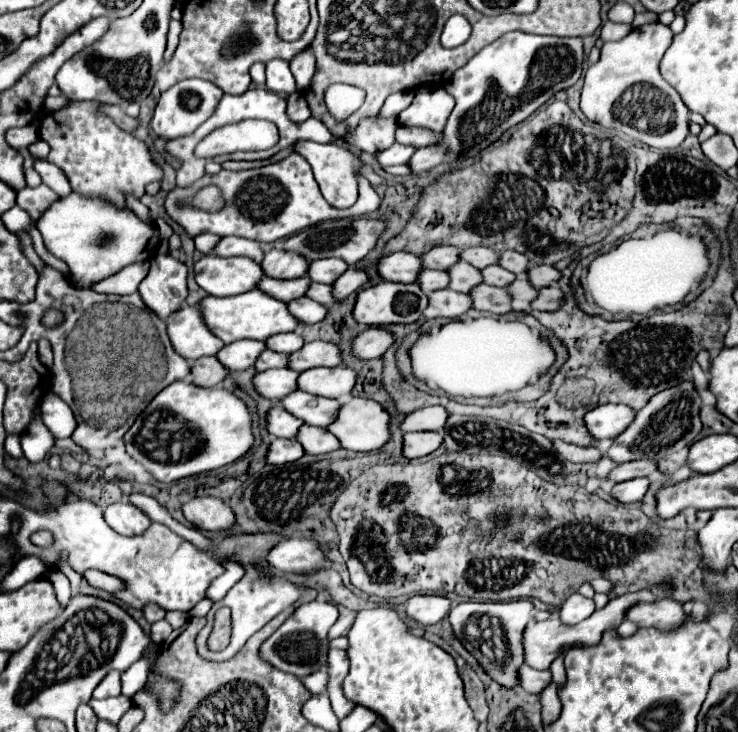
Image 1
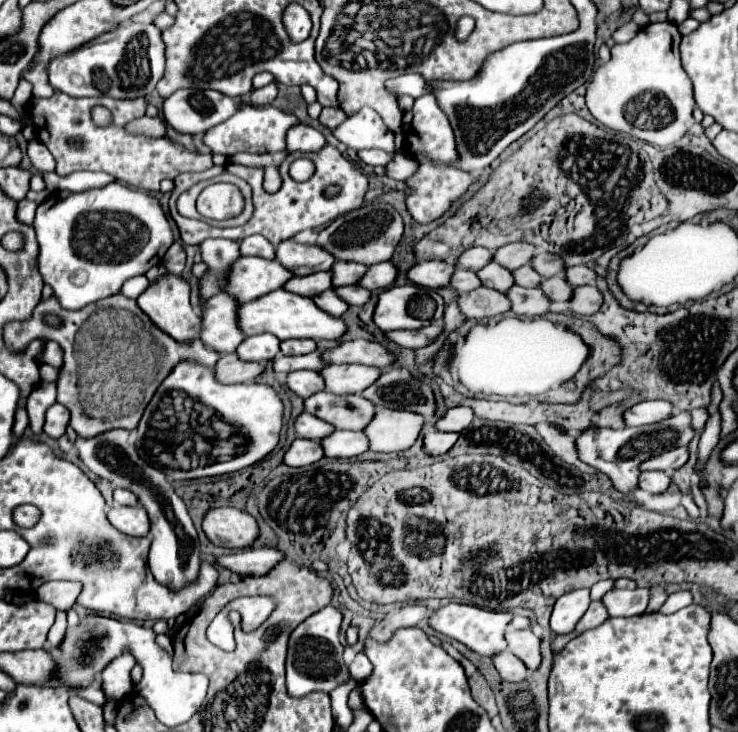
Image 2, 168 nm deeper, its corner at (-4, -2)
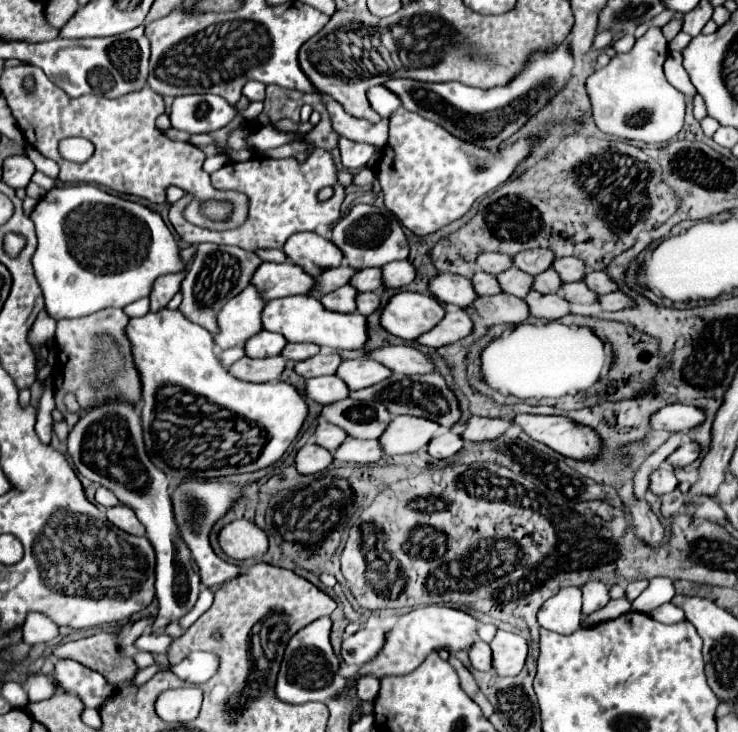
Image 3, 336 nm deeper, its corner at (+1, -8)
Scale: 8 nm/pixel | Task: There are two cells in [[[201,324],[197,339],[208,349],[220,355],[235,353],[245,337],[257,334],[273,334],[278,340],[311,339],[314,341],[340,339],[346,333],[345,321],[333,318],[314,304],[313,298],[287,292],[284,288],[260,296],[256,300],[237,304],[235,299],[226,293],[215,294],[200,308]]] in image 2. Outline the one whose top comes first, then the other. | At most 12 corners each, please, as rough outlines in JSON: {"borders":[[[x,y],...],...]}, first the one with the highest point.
{"borders":[[[284,288],[238,304],[244,337],[335,341],[346,333],[313,298]],[[221,292],[200,308],[197,339],[220,355],[245,339],[234,298]]]}

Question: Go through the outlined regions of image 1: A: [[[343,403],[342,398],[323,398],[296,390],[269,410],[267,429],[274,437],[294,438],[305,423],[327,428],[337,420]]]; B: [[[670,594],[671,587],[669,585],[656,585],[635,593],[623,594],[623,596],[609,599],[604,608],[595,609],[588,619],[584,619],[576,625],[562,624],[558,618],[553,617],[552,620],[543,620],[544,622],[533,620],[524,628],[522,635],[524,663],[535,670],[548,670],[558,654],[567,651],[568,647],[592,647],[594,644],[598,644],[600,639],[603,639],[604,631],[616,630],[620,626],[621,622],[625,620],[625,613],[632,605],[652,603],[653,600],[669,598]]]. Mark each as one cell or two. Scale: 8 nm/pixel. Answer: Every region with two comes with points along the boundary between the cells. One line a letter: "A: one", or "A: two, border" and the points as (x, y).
A: two, border (280, 405), (293, 414), (305, 422)
B: one

